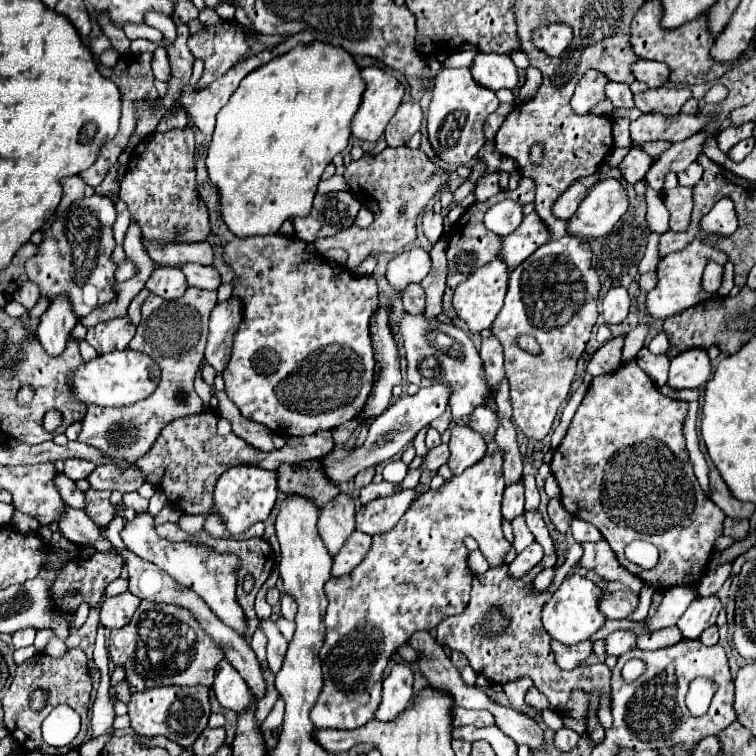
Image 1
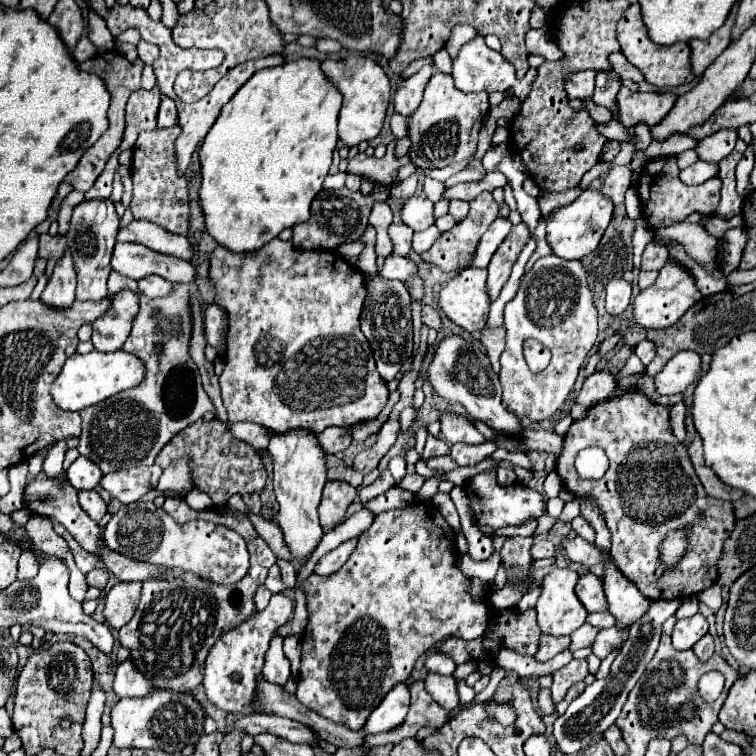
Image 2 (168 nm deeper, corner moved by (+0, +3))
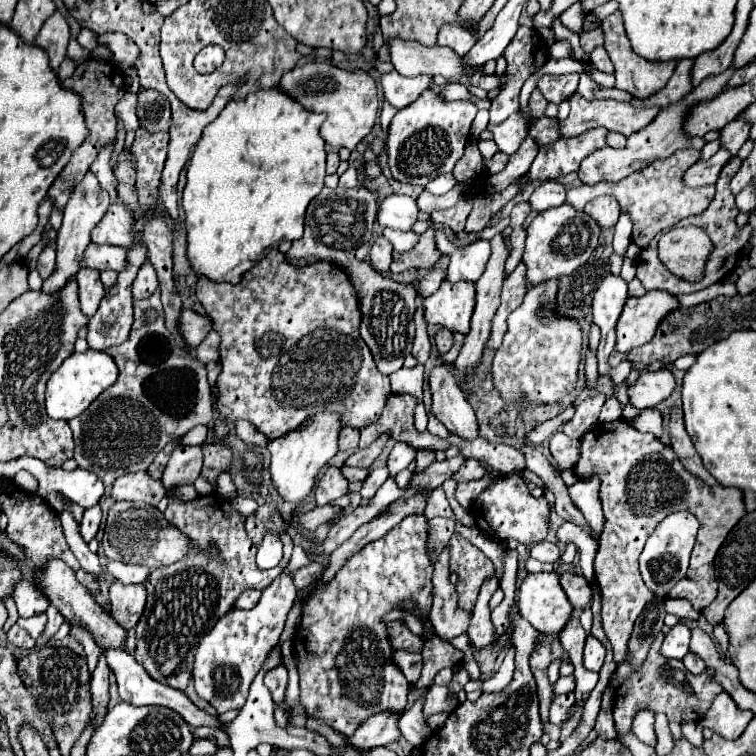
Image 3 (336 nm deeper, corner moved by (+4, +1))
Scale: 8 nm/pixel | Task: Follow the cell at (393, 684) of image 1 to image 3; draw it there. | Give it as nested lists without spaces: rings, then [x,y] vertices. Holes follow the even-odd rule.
[[[389,710],[373,714],[355,730],[355,734],[349,740],[359,750],[389,746],[401,738],[401,730],[397,728],[399,718],[401,718],[401,712],[389,712]]]

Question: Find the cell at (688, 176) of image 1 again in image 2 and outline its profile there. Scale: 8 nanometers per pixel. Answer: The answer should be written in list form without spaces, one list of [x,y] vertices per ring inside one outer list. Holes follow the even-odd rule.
[[[699,160],[697,164],[693,164],[681,172],[681,180],[683,180],[683,184],[703,184],[709,178],[715,178],[717,172],[719,172],[719,166]]]

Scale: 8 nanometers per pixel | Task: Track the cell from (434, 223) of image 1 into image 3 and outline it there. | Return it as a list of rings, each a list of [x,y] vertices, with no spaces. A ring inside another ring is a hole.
[[[391,194],[379,204],[377,220],[381,226],[395,228],[395,230],[411,230],[417,222],[419,206],[411,196],[405,194]]]

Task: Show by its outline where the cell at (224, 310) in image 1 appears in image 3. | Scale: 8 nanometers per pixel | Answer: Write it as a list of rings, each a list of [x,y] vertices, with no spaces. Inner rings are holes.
[[[183,310],[181,320],[179,320],[179,330],[185,338],[185,342],[195,350],[203,338],[213,330],[213,322],[207,314],[197,314],[193,310]]]

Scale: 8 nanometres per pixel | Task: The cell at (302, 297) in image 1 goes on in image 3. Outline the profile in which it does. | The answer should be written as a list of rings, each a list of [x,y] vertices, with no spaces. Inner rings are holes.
[[[273,248],[243,274],[239,284],[213,282],[207,276],[199,276],[197,298],[221,336],[219,362],[223,370],[215,386],[219,388],[217,410],[227,420],[249,420],[273,440],[299,428],[317,412],[337,412],[341,424],[353,428],[365,428],[381,416],[385,400],[391,394],[389,378],[377,372],[375,360],[357,332],[361,322],[357,294],[345,272],[335,264],[315,262],[297,268],[285,260],[279,248]]]

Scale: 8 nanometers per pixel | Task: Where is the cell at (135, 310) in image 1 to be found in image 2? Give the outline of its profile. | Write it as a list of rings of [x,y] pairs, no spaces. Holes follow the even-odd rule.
[[[111,272],[109,274],[109,294],[117,294],[123,288],[131,288],[131,290],[137,292],[137,282],[131,280],[131,278],[125,278],[125,276],[117,274],[117,272]]]

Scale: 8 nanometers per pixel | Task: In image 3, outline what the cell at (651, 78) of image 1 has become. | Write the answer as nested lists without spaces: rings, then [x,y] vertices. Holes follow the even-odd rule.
[[[595,48],[593,52],[591,52],[591,56],[589,56],[589,60],[593,62],[593,66],[597,68],[597,70],[601,70],[601,72],[609,72],[609,74],[613,74],[613,62],[609,60],[609,56],[607,56],[607,52],[605,52],[605,48]]]

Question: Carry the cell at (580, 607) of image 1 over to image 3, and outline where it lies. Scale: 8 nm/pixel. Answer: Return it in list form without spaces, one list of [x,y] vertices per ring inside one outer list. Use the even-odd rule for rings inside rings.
[[[537,572],[529,574],[519,588],[519,612],[531,622],[541,634],[559,634],[573,606],[559,584],[557,572]]]

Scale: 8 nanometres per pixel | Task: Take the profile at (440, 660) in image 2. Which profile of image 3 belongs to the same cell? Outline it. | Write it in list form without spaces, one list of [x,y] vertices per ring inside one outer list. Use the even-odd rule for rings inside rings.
[[[397,650],[395,656],[393,656],[401,668],[401,672],[405,674],[405,678],[415,684],[415,680],[419,680],[421,676],[421,668],[423,668],[423,662],[421,662],[421,654],[411,654],[411,652],[405,652],[405,650]]]

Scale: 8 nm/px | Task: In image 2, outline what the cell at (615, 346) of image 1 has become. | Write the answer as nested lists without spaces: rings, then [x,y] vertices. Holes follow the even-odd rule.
[[[595,372],[585,380],[585,384],[583,384],[575,402],[583,404],[583,406],[595,406],[599,402],[605,402],[615,388],[617,388],[617,384],[615,384],[611,374]]]

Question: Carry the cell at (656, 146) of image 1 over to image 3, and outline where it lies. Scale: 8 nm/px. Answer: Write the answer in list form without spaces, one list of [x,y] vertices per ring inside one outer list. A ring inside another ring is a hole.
[[[543,116],[535,124],[531,124],[529,134],[539,142],[539,146],[549,146],[561,138],[561,120]]]

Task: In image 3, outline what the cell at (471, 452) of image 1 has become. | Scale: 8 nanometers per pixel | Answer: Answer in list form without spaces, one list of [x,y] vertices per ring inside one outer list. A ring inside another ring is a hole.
[[[441,364],[433,368],[429,376],[431,394],[433,394],[433,414],[435,418],[453,434],[475,440],[479,438],[479,426],[471,404],[465,400],[463,392],[459,390],[449,366]]]

